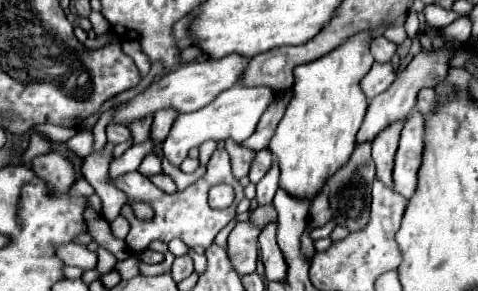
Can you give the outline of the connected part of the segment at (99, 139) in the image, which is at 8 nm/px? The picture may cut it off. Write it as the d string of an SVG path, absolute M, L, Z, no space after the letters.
M106 109L106 111L102 113L100 121L98 121L98 123L96 123L96 127L92 129L92 133L94 133L92 153L98 153L98 151L102 151L102 149L104 149L104 145L106 145L106 133L104 133L104 129L106 129L108 121L110 121L110 109Z

